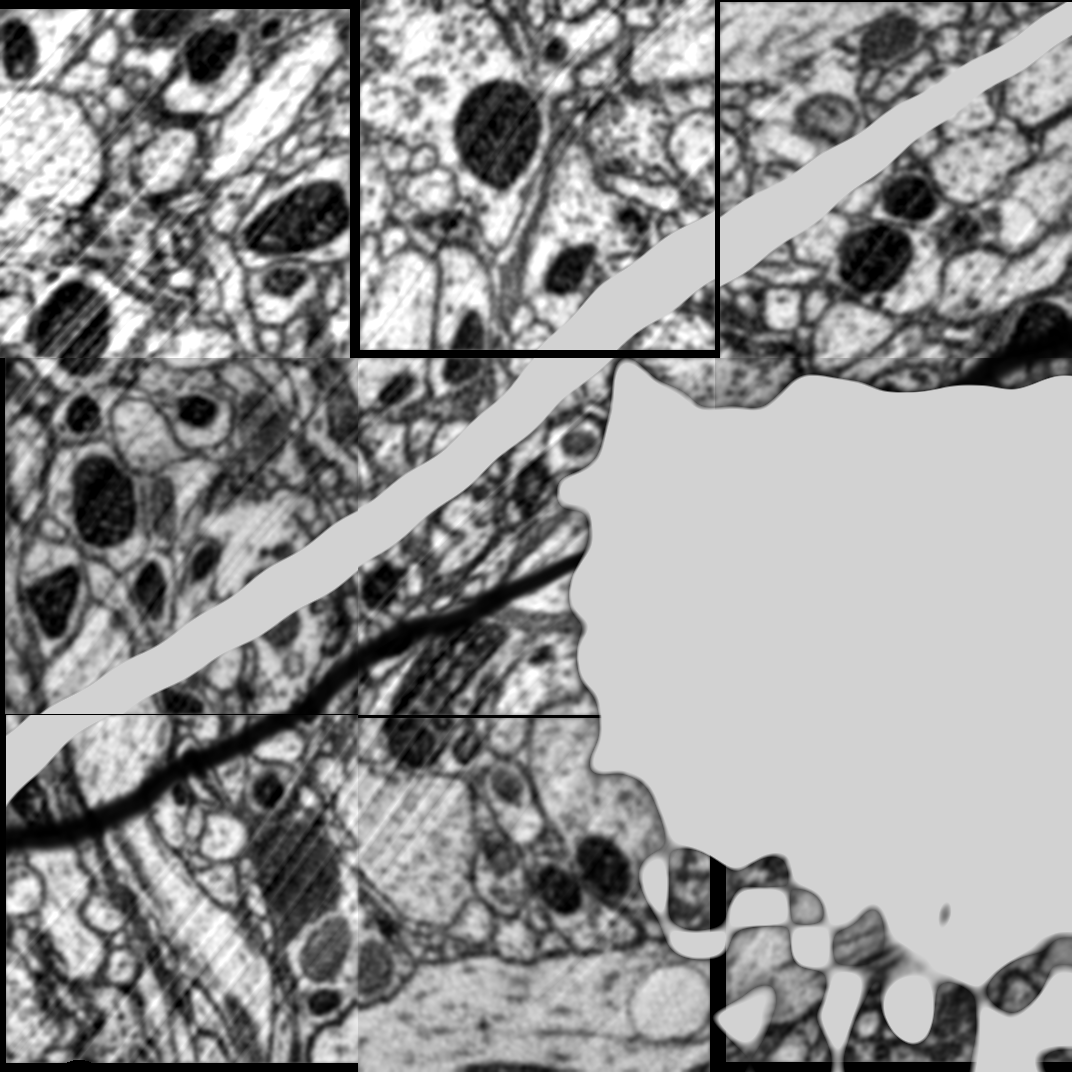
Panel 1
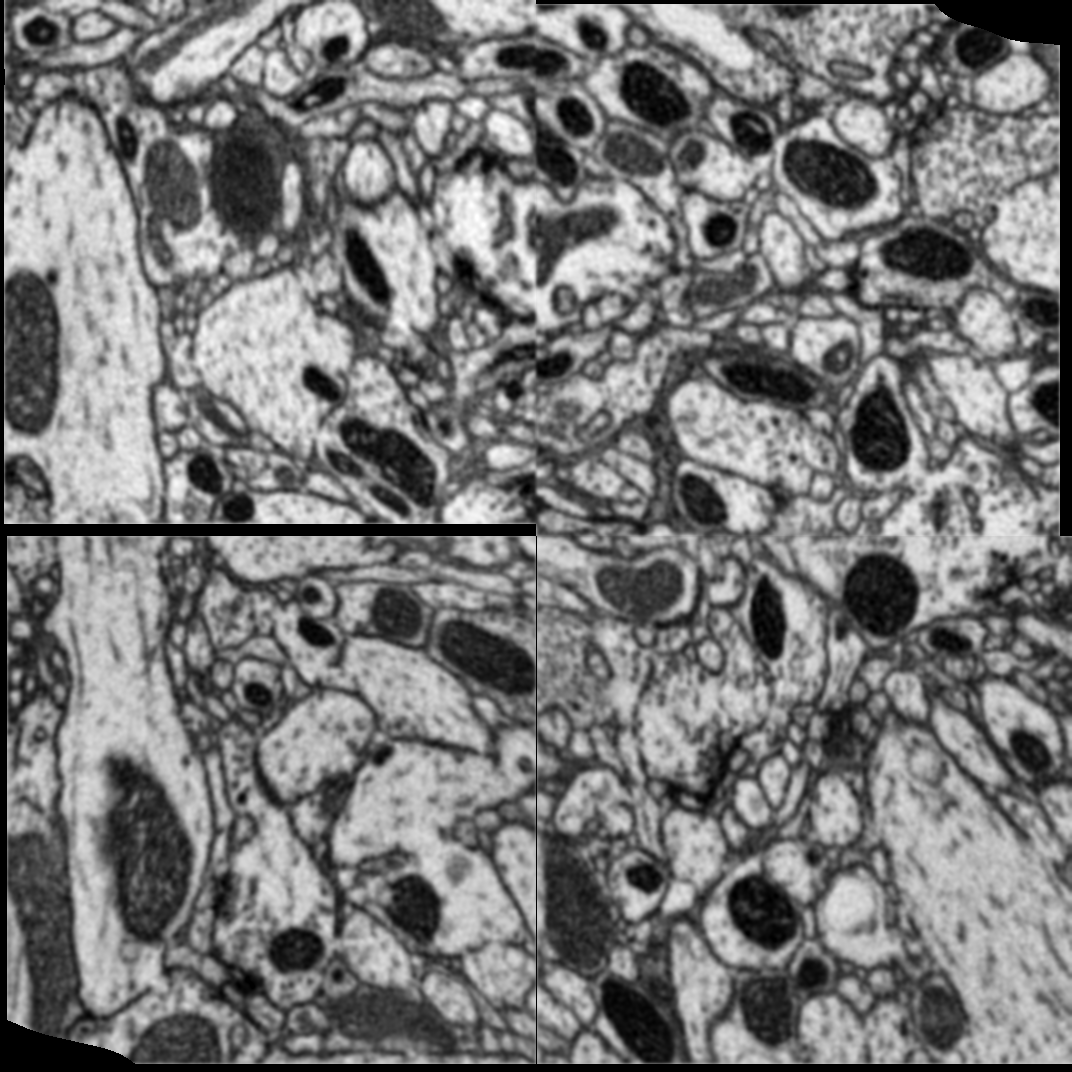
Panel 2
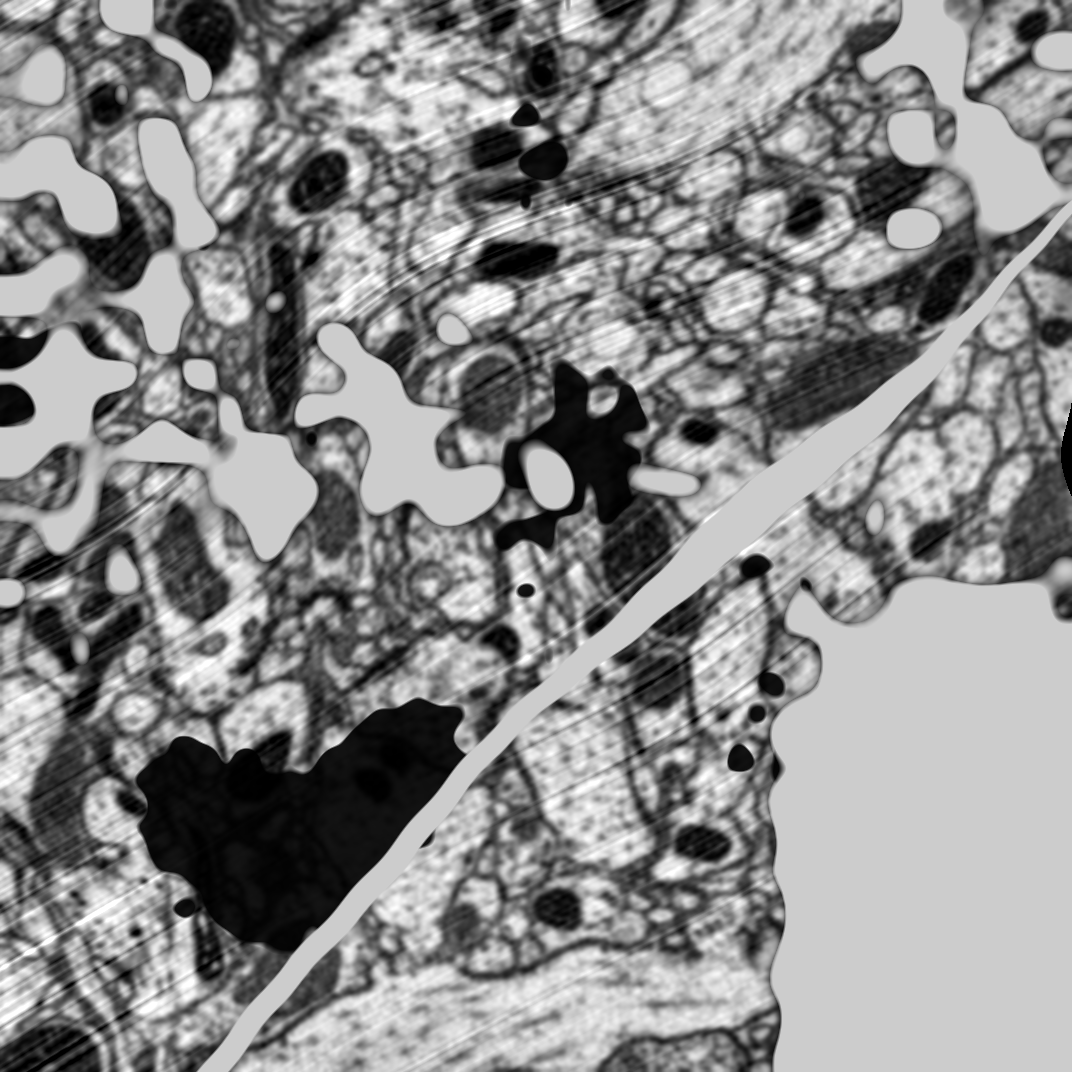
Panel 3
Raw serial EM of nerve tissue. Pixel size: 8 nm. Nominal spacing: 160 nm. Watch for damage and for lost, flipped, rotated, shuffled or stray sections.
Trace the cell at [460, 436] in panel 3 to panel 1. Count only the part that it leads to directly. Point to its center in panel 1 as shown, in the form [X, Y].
[577, 444]

